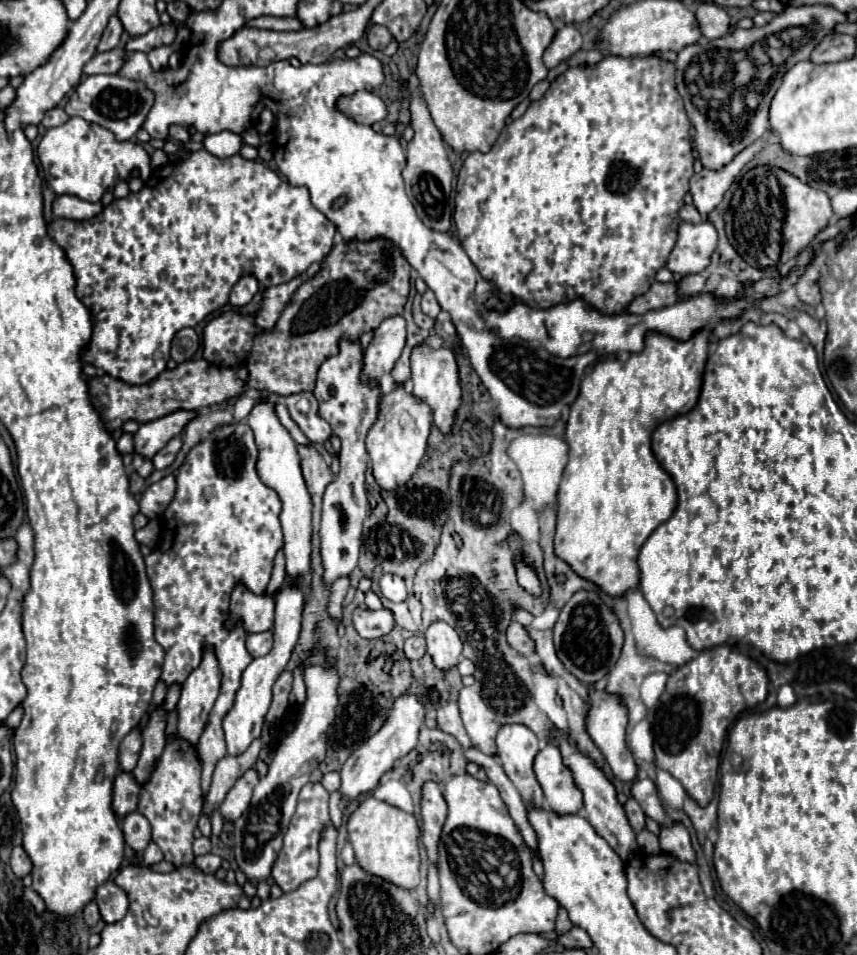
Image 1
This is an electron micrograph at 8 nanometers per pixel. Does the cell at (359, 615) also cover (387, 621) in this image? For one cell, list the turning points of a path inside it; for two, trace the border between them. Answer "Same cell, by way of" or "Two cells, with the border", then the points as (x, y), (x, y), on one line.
Same cell, by way of (373, 619)

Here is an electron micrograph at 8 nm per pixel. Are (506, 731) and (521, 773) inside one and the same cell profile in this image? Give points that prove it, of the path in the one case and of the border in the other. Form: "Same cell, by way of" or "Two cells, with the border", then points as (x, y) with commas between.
Same cell, by way of (506, 746), (523, 771)

